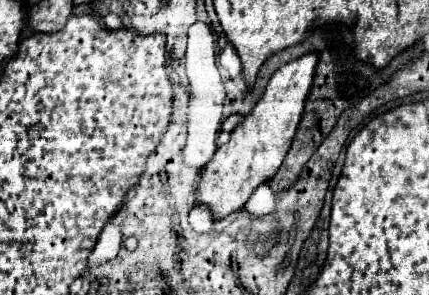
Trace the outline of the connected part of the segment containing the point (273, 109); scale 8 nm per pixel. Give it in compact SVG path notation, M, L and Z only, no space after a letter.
M306 54L294 62L280 66L274 78L270 78L266 94L258 100L252 112L242 118L242 122L230 134L230 140L222 144L216 150L214 158L204 166L196 188L196 204L208 206L214 220L222 220L224 216L242 210L246 198L250 198L250 194L260 184L274 178L274 174L282 166L282 160L288 154L292 138L300 124L300 114L304 110L306 94L312 86L316 62L316 54Z

